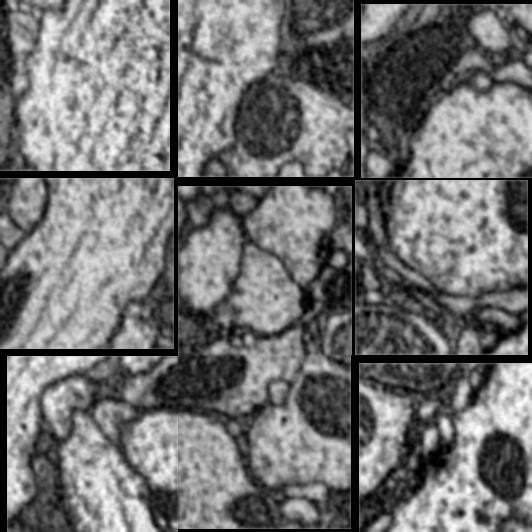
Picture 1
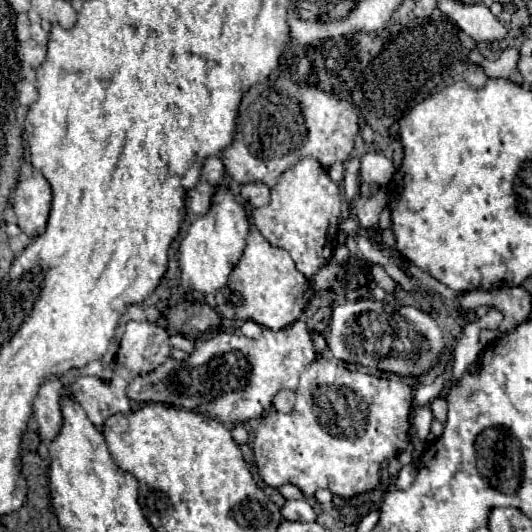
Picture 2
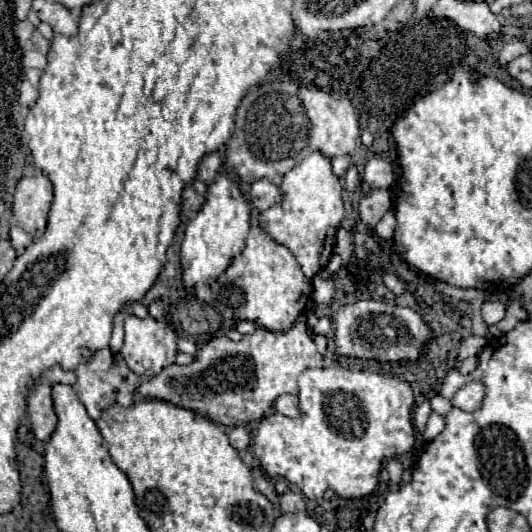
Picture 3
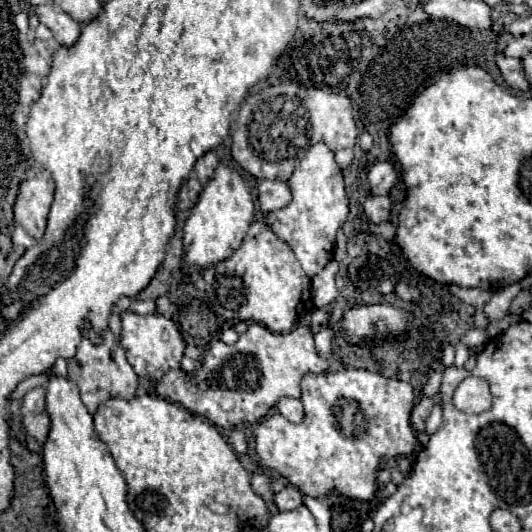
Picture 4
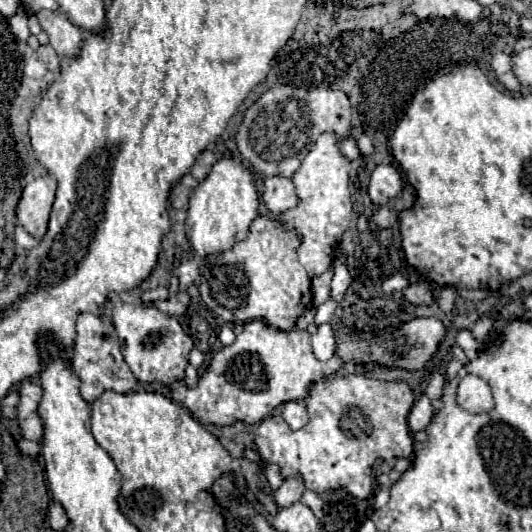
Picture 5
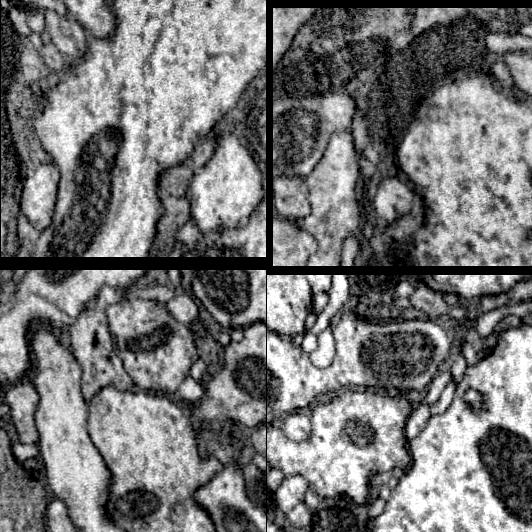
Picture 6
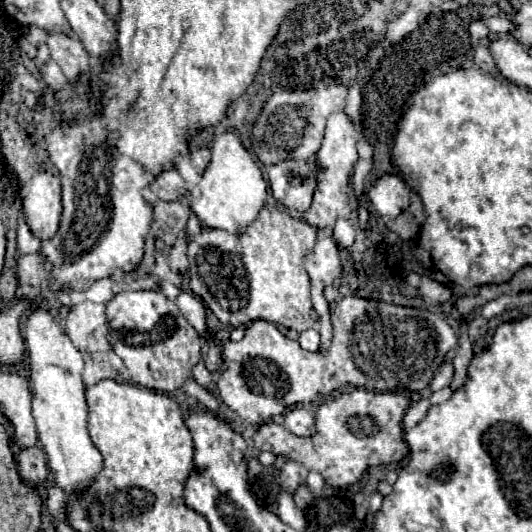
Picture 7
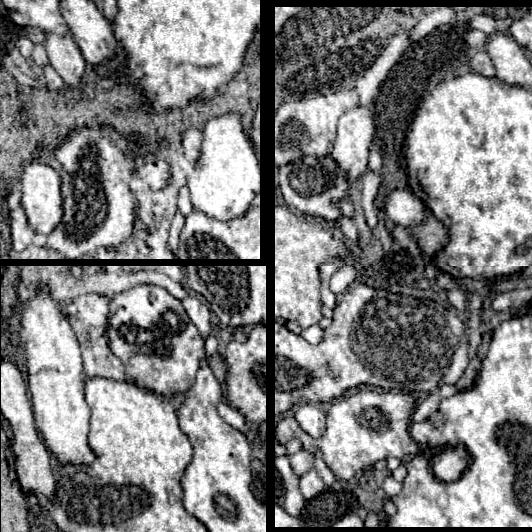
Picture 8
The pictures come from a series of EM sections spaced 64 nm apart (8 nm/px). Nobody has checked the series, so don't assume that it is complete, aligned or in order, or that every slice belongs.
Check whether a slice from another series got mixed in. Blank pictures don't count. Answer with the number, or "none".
none

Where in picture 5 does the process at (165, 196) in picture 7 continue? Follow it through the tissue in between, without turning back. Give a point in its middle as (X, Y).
(179, 199)

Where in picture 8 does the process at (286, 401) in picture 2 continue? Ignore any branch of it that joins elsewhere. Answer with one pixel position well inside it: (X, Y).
(312, 419)

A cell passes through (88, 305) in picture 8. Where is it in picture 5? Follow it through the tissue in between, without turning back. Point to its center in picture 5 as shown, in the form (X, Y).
(97, 360)

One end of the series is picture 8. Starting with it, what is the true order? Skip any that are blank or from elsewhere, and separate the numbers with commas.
8, 7, 6, 5, 4, 3, 2, 1

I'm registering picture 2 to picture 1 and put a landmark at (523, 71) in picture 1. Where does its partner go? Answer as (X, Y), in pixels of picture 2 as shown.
(518, 67)

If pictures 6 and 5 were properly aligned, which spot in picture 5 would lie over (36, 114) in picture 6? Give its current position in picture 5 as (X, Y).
(35, 124)

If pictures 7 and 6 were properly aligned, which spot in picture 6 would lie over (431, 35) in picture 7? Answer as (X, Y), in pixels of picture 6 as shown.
(438, 43)

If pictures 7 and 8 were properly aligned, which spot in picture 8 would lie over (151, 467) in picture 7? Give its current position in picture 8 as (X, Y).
(152, 467)

